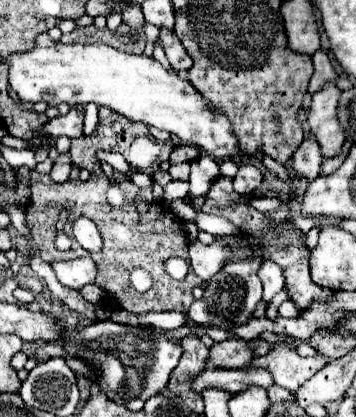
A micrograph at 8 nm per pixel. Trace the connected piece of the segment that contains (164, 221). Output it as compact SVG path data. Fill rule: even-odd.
M31 170L29 184L31 184L31 202L29 202L29 206L27 206L25 226L29 228L31 236L35 238L35 244L37 244L37 248L39 248L39 252L41 252L41 258L43 258L43 252L57 252L57 256L55 256L57 260L71 260L71 258L91 256L91 258L99 264L99 274L97 274L97 280L95 280L95 282L107 292L105 298L107 298L111 304L115 304L115 306L119 306L119 308L123 308L123 310L127 310L127 312L133 312L133 314L143 314L143 312L151 312L151 310L157 310L157 312L187 312L189 306L193 304L193 294L191 294L191 290L193 290L195 286L199 286L199 288L205 288L205 286L207 286L207 282L203 282L199 276L195 276L193 270L189 270L189 274L187 274L183 280L173 280L173 278L165 272L165 260L169 260L169 258L173 258L173 256L179 256L179 258L187 260L187 252L189 252L187 246L189 246L189 240L187 240L185 228L183 228L183 220L177 218L175 214L171 214L159 200L153 200L155 206L151 206L149 212L141 216L141 214L137 212L135 204L133 204L133 196L139 192L139 188L133 186L133 194L131 194L131 198L129 198L129 194L127 194L123 206L111 206L111 204L107 202L107 190L109 190L111 178L109 178L107 174L103 174L103 172L101 172L101 174L91 174L89 180L85 180L85 182L83 182L83 180L67 180L67 182L63 182L63 184L55 184L49 174L39 174L39 172ZM63 206L71 206L71 216L69 216L69 222L65 224L67 236L73 240L73 234L71 234L71 224L73 224L73 220L77 220L79 216L87 216L87 218L91 218L91 220L97 224L97 228L99 228L99 232L101 232L101 238L103 238L103 250L101 250L101 252L89 254L89 252L83 250L75 240L73 240L73 246L71 246L69 252L59 252L59 250L55 250L55 246L53 246L53 240L55 240L55 224L57 224L57 220L59 220L59 210L61 210ZM133 268L143 268L143 270L147 270L147 272L153 276L153 286L151 286L151 290L147 290L147 292L143 292L143 294L135 292L135 288L133 288L131 282L129 282L129 274L131 274Z

